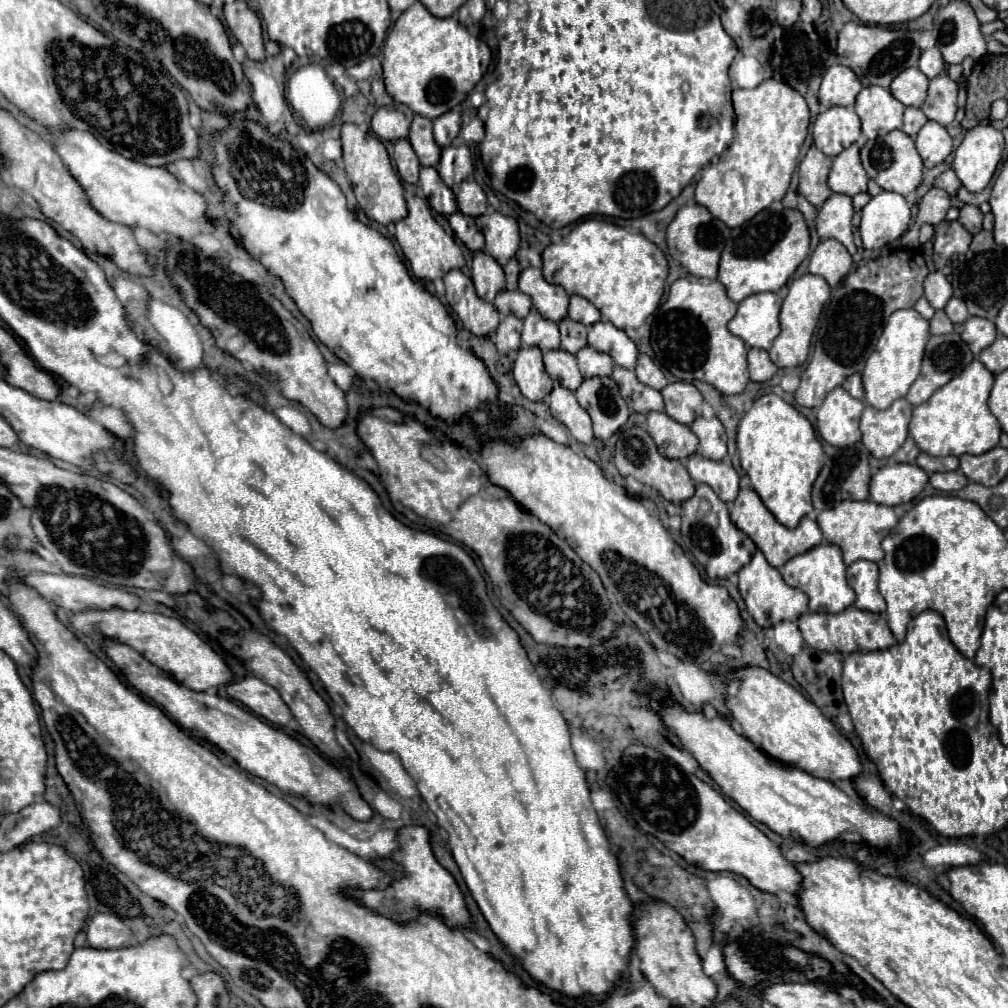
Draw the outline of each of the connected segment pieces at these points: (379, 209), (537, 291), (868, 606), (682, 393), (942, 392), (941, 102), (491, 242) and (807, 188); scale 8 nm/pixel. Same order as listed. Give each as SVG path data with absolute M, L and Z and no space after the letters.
M343 124L341 128L341 142L343 142L343 162L347 170L347 178L353 184L355 198L367 218L387 226L391 222L399 222L407 216L407 204L403 198L403 186L397 170L393 168L389 154L385 146L371 136L369 132L363 132L355 124Z
M525 268L519 276L519 290L531 296L533 306L551 322L561 322L567 316L569 294L555 284L545 282L539 268Z
M857 560L847 568L847 582L857 594L855 606L859 610L877 612L877 614L885 612L885 600L877 590L877 578L879 578L879 572L875 562Z
M673 382L673 384L667 384L661 390L661 394L665 400L665 412L669 418L689 426L699 416L703 406L703 396L693 384Z
M973 360L973 364L965 368L965 372L939 388L925 404L915 406L909 424L909 436L915 440L919 450L931 456L961 456L981 454L989 448L995 448L999 444L1001 428L997 418L987 408L993 380L995 376L979 360Z
M949 76L933 78L929 82L927 100L921 106L923 114L941 126L951 124L957 112L957 92L959 92L959 86Z
M487 212L485 216L479 216L475 220L485 236L485 252L489 252L489 256L505 266L519 250L521 238L517 220L499 212Z
M815 146L809 148L807 156L799 164L799 192L817 208L831 196L831 190L827 186L829 168L831 158Z

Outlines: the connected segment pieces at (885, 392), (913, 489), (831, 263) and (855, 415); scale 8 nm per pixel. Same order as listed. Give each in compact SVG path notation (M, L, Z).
M913 308L897 310L889 318L883 334L875 346L875 352L869 356L863 370L863 388L865 400L877 410L889 408L897 398L905 398L909 386L917 380L921 370L921 358L925 344L929 340L929 322L923 320Z
M889 464L873 474L869 498L885 506L911 502L925 488L927 480L929 474L917 464Z
M823 240L809 260L809 272L815 276L823 276L827 284L837 286L845 274L849 272L853 260L851 254L845 252L845 246L837 240Z
M841 386L831 390L817 410L817 432L821 430L821 438L837 448L847 448L861 440L859 418L865 404Z

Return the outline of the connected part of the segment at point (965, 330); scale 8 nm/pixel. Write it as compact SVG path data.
M971 316L961 326L961 338L967 342L971 352L975 356L979 356L981 350L985 350L985 348L989 348L989 344L993 344L993 340L997 338L997 330L995 330L995 324L991 320Z

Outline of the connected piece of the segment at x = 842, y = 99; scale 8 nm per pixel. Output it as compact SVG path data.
M835 64L823 76L823 82L819 88L819 104L825 108L831 108L831 106L851 108L861 88L863 86L857 80L857 76L853 76L851 68Z

